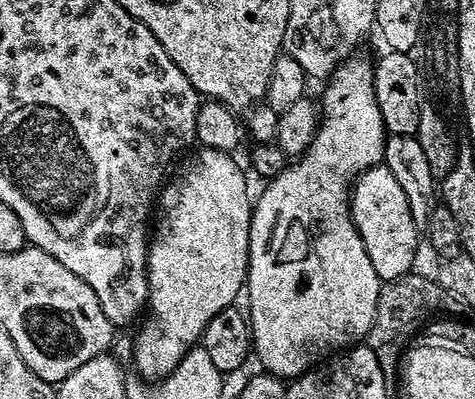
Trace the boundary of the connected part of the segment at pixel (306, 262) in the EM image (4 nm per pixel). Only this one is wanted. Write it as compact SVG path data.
M361 57L347 59L329 75L324 83L325 91L319 97L317 135L304 154L268 179L269 187L258 198L256 195L253 202L247 279L247 317L253 336L252 349L255 358L265 365L262 367L282 380L297 378L312 370L326 356L360 343L375 320L382 281L353 223L351 184L364 170L382 165L387 131L375 100L374 63Z

